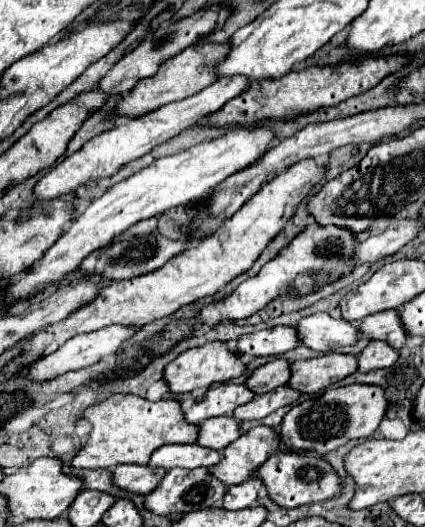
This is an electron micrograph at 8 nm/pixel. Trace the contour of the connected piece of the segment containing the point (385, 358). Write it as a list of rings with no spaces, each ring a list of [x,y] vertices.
[[[371,341],[363,353],[357,357],[357,371],[373,371],[373,369],[383,369],[391,367],[399,359],[397,351],[391,349],[387,343],[381,341]]]

